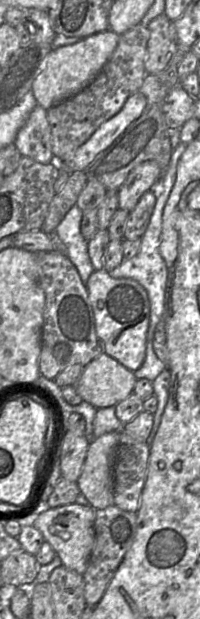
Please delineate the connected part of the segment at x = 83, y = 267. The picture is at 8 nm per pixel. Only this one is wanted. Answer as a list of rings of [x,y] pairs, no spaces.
[[[75,204],[59,223],[55,232],[64,244],[64,254],[75,265],[85,284],[95,271],[88,254],[88,241],[81,234],[83,211]]]

